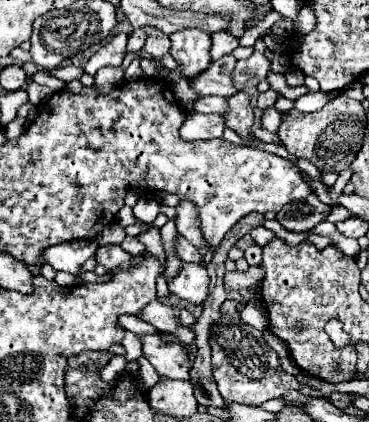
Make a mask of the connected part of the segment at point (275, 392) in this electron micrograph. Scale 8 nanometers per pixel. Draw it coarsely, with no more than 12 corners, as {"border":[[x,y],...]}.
{"border":[[237,316],[211,326],[225,404],[261,406],[289,390],[323,396],[281,368]]}

